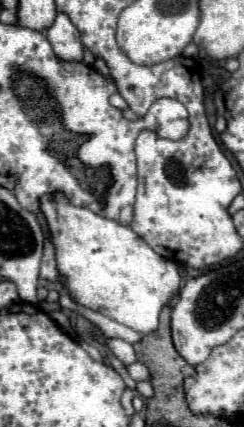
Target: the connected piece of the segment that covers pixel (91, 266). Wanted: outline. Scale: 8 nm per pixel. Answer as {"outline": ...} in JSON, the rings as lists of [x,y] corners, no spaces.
{"outline":[[[64,193],[40,197],[40,211],[46,217],[56,249],[56,267],[64,277],[70,297],[78,305],[100,311],[142,335],[152,333],[158,327],[160,309],[180,289],[182,279],[174,261],[158,255],[132,229],[118,221],[72,205]]]}

